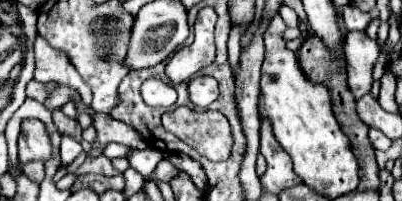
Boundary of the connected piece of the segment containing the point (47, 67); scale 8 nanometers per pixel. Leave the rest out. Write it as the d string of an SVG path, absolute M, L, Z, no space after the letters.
M37 37L34 43L34 55L37 59L37 69L34 71L33 79L41 83L57 82L74 88L77 92L83 93L81 98L84 104L89 107L92 101L92 91L83 81L82 77L71 69L67 55L63 51L55 51L45 43L45 39Z

